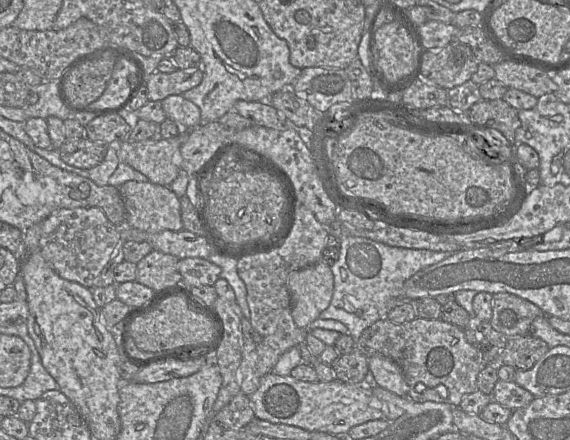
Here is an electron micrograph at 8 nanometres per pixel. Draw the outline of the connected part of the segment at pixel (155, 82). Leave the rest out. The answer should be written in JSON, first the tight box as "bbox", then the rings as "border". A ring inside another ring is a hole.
{"bbox":[145,69,203,101],"border":[[[176,69],[172,73],[154,72],[146,75],[145,86],[149,101],[162,101],[170,95],[182,95],[185,91],[198,86],[203,79],[200,69]]]}

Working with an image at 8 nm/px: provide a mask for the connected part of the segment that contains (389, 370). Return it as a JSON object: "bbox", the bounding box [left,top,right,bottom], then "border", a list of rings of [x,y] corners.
{"bbox":[369,356,409,396],"border":[[[372,356],[369,358],[369,370],[374,384],[398,396],[408,396],[409,387],[400,366],[395,361],[384,356]]]}

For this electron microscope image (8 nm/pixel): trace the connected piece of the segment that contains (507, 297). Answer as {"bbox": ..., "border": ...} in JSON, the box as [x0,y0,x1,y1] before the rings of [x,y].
{"bbox":[491,292,544,337],"border":[[[508,292],[492,294],[491,326],[506,337],[529,334],[532,322],[544,312],[534,303]]]}

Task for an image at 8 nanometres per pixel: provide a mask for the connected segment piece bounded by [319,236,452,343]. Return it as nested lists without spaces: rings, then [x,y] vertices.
[[[346,237],[341,240],[340,256],[331,265],[334,291],[331,303],[319,318],[342,322],[355,343],[362,332],[387,315],[394,307],[411,302],[402,300],[401,290],[408,279],[425,267],[436,264],[452,253],[426,249],[389,246],[365,237]]]

